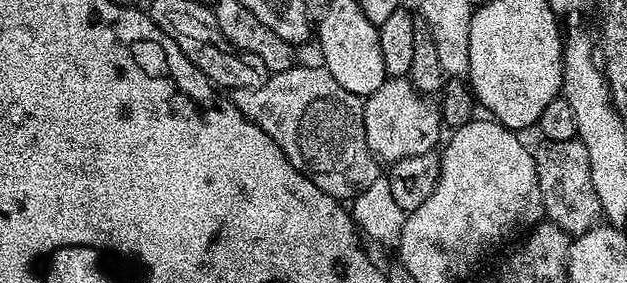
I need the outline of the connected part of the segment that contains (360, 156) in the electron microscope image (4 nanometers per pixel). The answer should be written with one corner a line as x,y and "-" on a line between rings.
295,64
279,74
271,74
270,79
254,90
252,86
244,86
242,90
233,91
234,107
245,116
249,122
255,122
284,152
290,163
301,170
316,188
328,192
328,196
339,200
353,199
358,191
368,188
380,177
379,159
368,148
366,133
364,132
364,102
352,92
348,92
326,71
321,64
302,66

